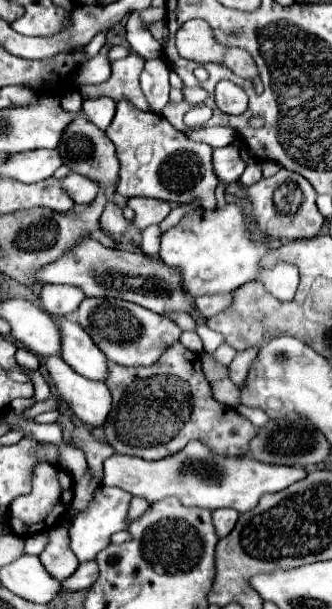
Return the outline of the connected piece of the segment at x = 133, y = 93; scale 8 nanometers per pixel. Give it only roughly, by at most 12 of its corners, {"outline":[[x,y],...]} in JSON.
{"outline":[[145,59],[111,63],[111,89],[77,85],[83,99],[111,97],[149,111],[139,85]]}

